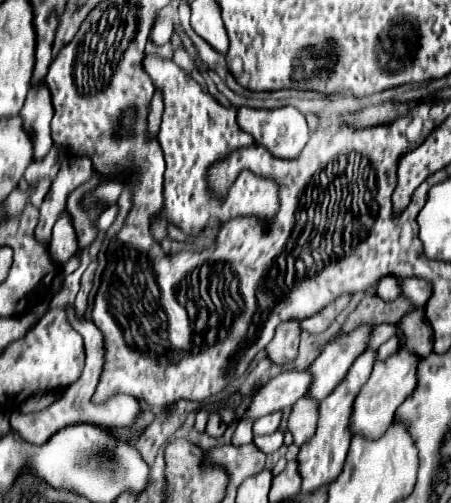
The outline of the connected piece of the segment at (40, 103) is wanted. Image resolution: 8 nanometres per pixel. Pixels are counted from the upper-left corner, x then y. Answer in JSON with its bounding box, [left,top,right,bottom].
[21,82,53,160]

